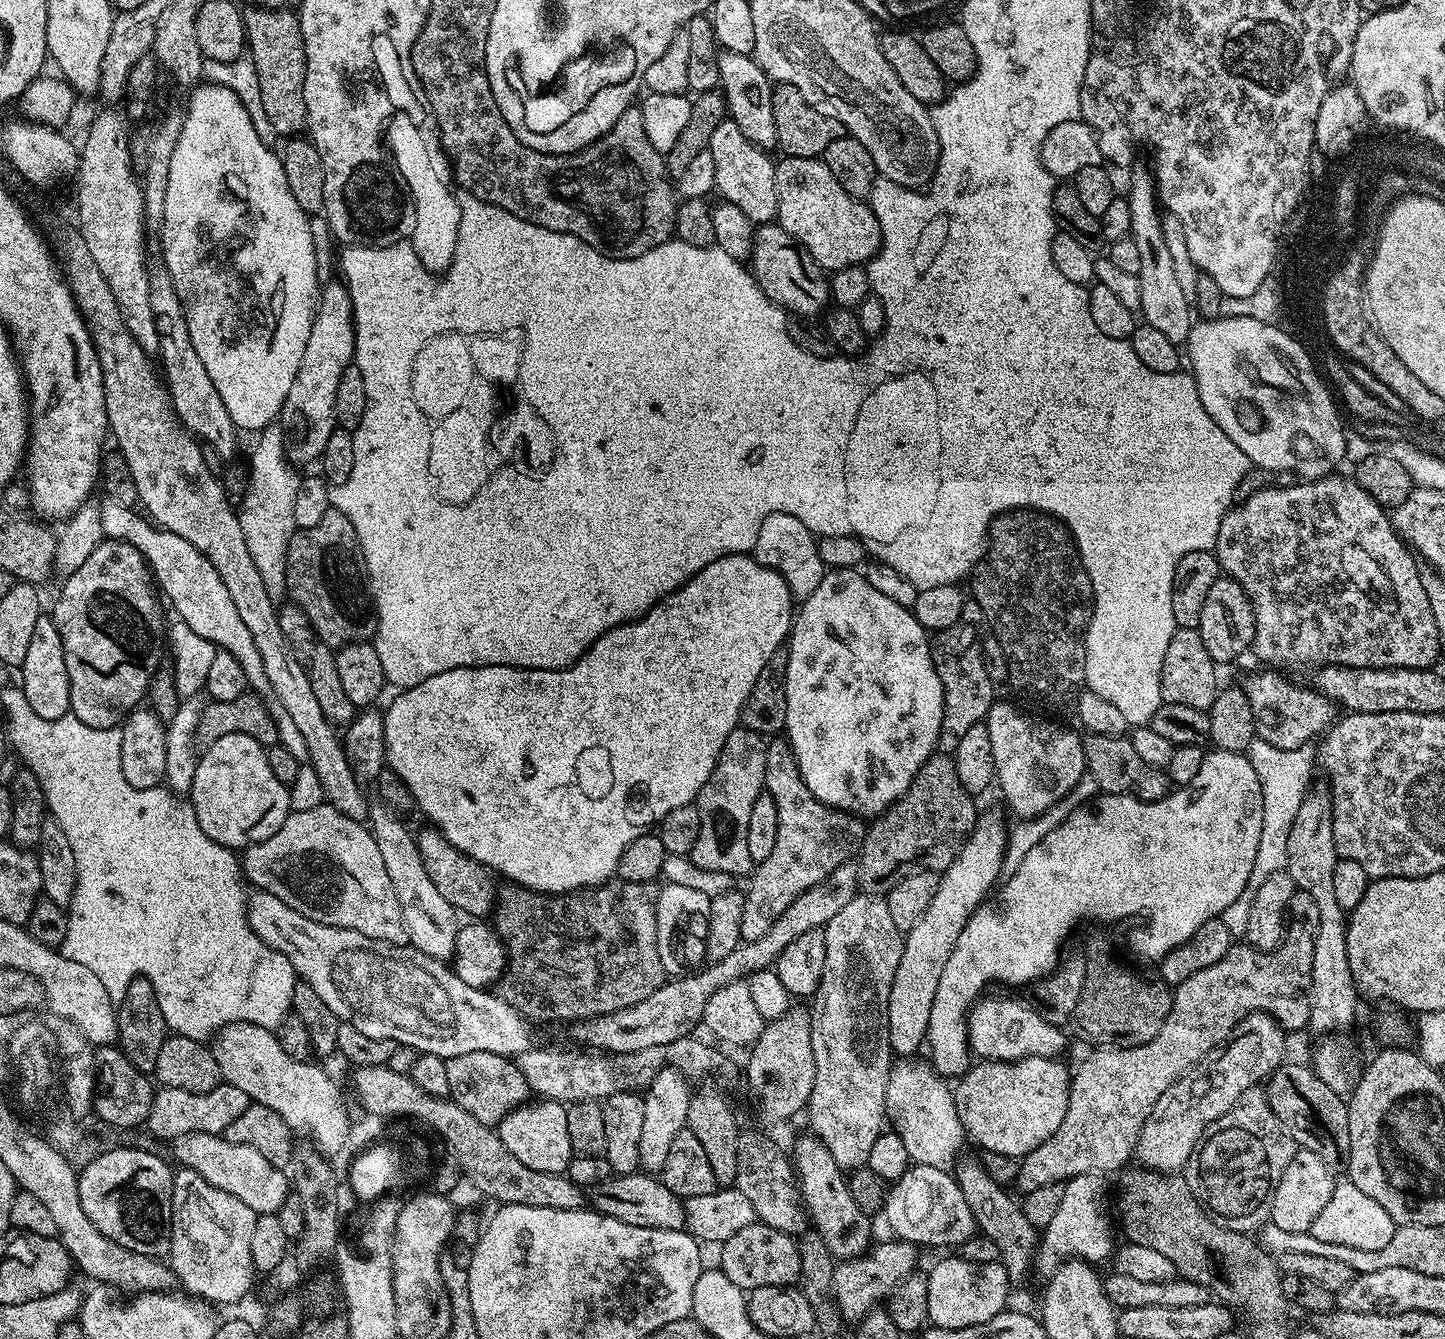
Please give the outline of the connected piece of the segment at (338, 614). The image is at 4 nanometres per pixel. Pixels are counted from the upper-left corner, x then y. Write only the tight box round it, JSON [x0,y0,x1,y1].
[286,507,376,650]

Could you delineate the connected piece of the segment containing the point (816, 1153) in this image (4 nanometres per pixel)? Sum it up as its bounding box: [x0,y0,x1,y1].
[790,1134,873,1261]

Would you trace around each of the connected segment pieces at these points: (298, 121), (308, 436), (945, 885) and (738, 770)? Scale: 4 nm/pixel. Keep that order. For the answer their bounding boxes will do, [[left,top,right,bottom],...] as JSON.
[[244,6,308,137],[284,282,356,465],[888,815,1006,1054],[690,726,767,878]]

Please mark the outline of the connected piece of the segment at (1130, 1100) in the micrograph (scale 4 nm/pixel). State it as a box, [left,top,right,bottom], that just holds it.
[1014,892,1318,1193]

